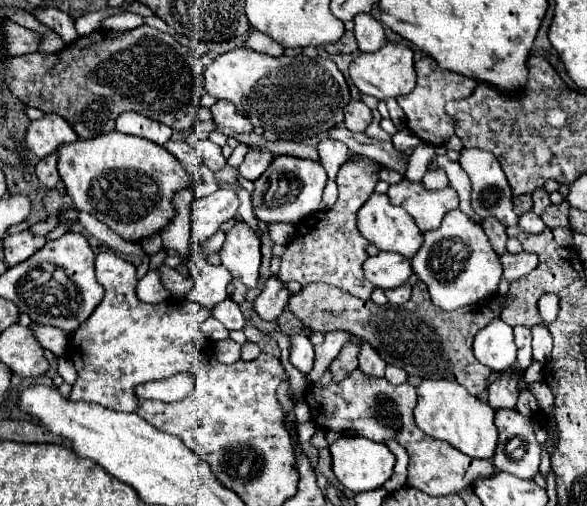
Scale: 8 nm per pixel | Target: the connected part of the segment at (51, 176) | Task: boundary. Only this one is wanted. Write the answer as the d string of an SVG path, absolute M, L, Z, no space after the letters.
M50 154L48 158L42 158L36 164L36 176L46 188L56 188L56 184L60 182L56 162L58 162L58 154Z

